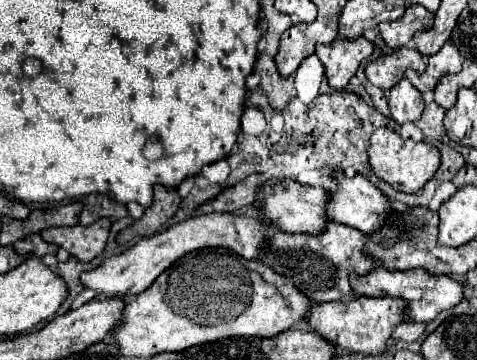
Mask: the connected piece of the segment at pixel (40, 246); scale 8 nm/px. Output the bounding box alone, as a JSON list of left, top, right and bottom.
[28,234,56,258]

